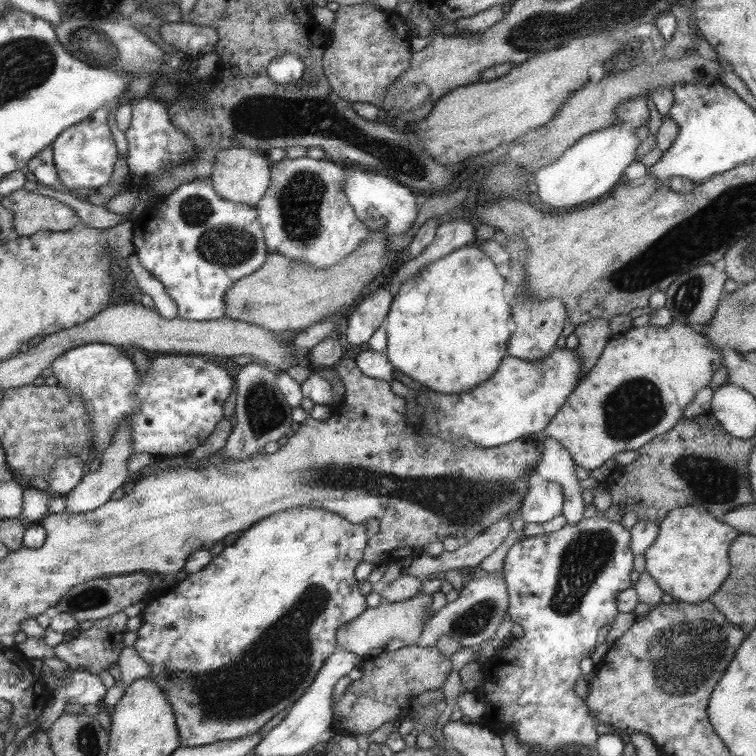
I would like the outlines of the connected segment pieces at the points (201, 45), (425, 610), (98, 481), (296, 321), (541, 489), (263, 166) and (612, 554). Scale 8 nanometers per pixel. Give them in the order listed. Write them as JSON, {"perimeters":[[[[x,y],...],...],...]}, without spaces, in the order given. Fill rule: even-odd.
{"perimeters":[[[[163,23],[159,27],[159,38],[180,50],[189,59],[195,60],[199,54],[211,52],[218,42],[215,28],[209,26],[195,26],[185,23]]],[[[421,593],[401,602],[381,602],[379,605],[367,607],[357,618],[339,626],[338,643],[341,650],[357,654],[357,656],[367,656],[371,650],[381,649],[391,640],[401,639],[404,646],[412,646],[417,643],[418,638],[426,628],[429,616],[435,613],[431,609],[432,594]],[[426,618],[426,621],[425,621]]],[[[123,418],[118,424],[118,429],[114,432],[111,445],[102,451],[103,457],[100,460],[99,468],[91,474],[84,474],[82,480],[65,496],[64,512],[67,512],[67,514],[85,514],[85,512],[91,512],[91,510],[109,500],[111,492],[115,488],[119,488],[128,476],[126,461],[133,454],[131,452],[131,437],[133,437],[131,436],[131,424],[127,422],[127,418]]],[[[374,232],[349,257],[323,269],[315,269],[303,261],[289,260],[281,254],[269,254],[261,268],[239,278],[226,291],[224,318],[275,333],[298,332],[325,321],[340,321],[341,315],[359,295],[361,286],[381,274],[381,270],[395,260],[395,257],[388,258],[384,235]]],[[[534,479],[518,512],[524,523],[541,524],[562,514],[564,500],[559,483]]],[[[231,147],[219,151],[216,158],[214,172],[209,177],[214,191],[229,202],[255,207],[270,187],[271,166],[266,154],[246,147]]],[[[588,517],[581,518],[577,524],[564,524],[559,530],[541,533],[533,536],[522,536],[522,538],[511,545],[507,550],[502,563],[502,572],[504,573],[505,584],[507,584],[507,594],[509,594],[509,618],[519,624],[523,630],[523,635],[520,638],[513,639],[512,642],[497,644],[495,656],[489,657],[487,660],[480,663],[481,674],[483,675],[483,684],[481,684],[481,700],[485,706],[485,712],[481,716],[479,725],[487,727],[489,730],[501,733],[502,731],[513,731],[517,737],[518,744],[521,748],[534,750],[535,753],[553,752],[557,748],[568,744],[585,744],[594,748],[597,741],[597,734],[593,728],[593,718],[588,708],[585,708],[584,700],[577,698],[573,692],[573,682],[579,678],[579,660],[587,658],[589,652],[595,648],[595,636],[599,632],[601,626],[613,622],[618,616],[617,601],[615,594],[632,586],[629,579],[629,573],[633,570],[632,560],[634,552],[631,551],[630,530],[623,526],[622,522],[611,522],[603,517]]]]}

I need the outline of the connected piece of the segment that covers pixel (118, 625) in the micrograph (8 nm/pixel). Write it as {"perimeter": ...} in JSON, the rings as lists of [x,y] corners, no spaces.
{"perimeter":[[[122,611],[98,619],[90,628],[81,630],[77,637],[54,646],[53,657],[67,663],[67,667],[72,671],[84,671],[95,675],[101,671],[108,671],[110,665],[118,660],[119,653],[123,650],[126,621],[127,616]]]}

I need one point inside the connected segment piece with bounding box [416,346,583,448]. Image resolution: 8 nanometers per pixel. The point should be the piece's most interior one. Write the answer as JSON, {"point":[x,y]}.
{"point":[519,401]}

